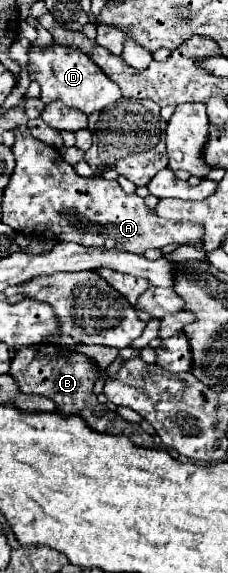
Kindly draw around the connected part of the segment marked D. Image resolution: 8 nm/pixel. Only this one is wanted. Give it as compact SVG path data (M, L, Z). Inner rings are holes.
M53 44L47 50L31 48L31 60L29 60L29 72L31 80L37 80L41 86L41 100L49 104L51 100L63 100L67 106L77 108L85 114L93 114L97 110L103 110L115 102L121 100L121 90L115 82L111 82L103 70L93 64L81 50L77 48L65 48L59 44Z

